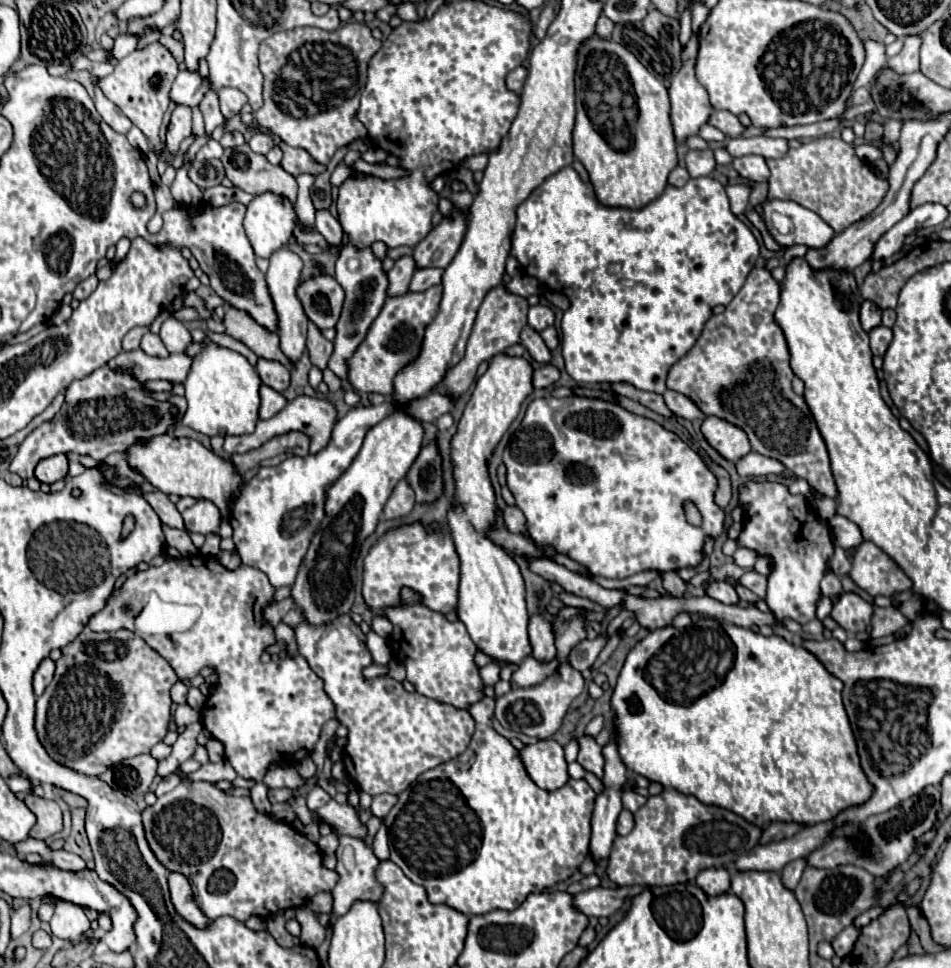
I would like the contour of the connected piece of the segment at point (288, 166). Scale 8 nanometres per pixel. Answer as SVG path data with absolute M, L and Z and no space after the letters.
M278 142L280 150L284 152L284 158L280 162L280 166L290 172L290 174L300 174L300 172L310 172L310 174L320 174L324 170L322 164L318 164L316 160L310 158L310 154L302 148L292 148L284 142Z

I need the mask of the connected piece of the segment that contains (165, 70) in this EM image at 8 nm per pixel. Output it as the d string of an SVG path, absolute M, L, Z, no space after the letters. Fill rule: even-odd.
M154 42L144 50L134 50L132 54L119 60L112 74L98 80L98 88L104 92L104 96L116 104L123 114L132 120L132 124L136 124L144 132L144 136L154 144L154 150L162 152L162 158L166 160L172 160L172 156L160 144L158 130L160 130L164 112L168 110L168 104L170 104L168 92L176 74L178 74L178 64L172 58L172 54L162 44ZM154 78L156 78L156 88L152 84Z

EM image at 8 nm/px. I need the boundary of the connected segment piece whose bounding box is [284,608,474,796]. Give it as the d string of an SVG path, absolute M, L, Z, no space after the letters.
M292 608L284 622L292 627L298 652L308 660L310 668L324 680L324 690L332 698L336 706L336 718L348 726L348 744L344 748L344 764L350 780L370 796L376 794L400 794L404 792L422 772L432 770L440 766L442 762L448 762L462 754L466 746L470 744L470 738L474 734L474 720L468 714L468 710L454 708L450 704L442 704L436 700L430 700L426 696L420 696L416 692L406 692L400 682L388 676L378 676L374 680L366 680L362 676L362 670L372 664L372 656L366 648L366 636L362 634L360 626L352 622L348 614L338 616L332 622L312 626L304 616L300 608Z

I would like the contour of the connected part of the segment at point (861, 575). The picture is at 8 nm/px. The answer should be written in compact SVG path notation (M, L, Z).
M862 542L852 558L850 576L870 596L892 596L912 588L912 580L876 544Z

